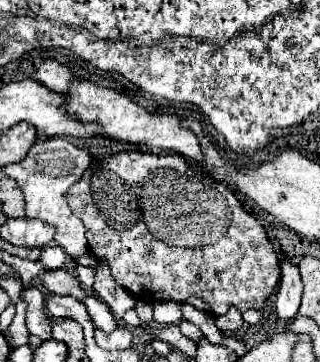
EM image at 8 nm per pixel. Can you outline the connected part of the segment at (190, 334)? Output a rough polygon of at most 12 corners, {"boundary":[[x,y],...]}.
{"boundary":[[187,320],[179,322],[181,330],[187,338],[199,340],[203,336],[195,324]]}

